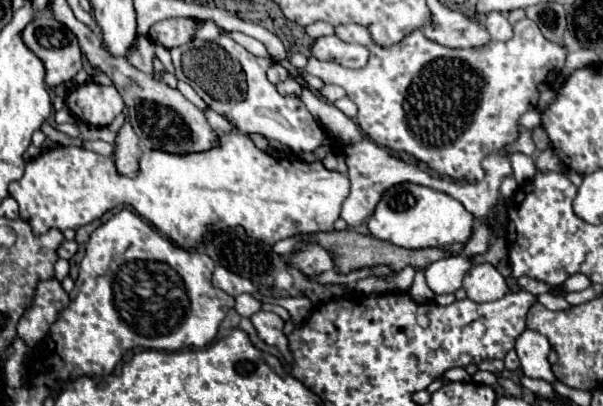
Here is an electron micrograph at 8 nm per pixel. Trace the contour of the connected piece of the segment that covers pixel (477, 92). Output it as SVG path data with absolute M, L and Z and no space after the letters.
M524 17L520 19L516 25L514 25L514 37L508 39L508 41L490 41L488 45L484 47L472 47L472 49L450 49L450 47L444 47L440 43L432 43L428 37L424 37L424 33L420 29L414 29L412 33L408 33L400 43L396 45L390 45L390 47L380 47L380 45L374 45L374 43L368 43L366 45L370 49L370 61L364 69L346 69L342 65L338 65L336 61L320 61L316 59L314 55L310 55L308 59L308 67L302 69L304 73L308 75L314 75L318 79L322 79L324 83L334 83L334 85L340 85L346 89L346 95L358 105L358 125L360 129L378 145L382 147L388 147L392 151L406 151L408 155L416 157L418 161L424 161L428 163L430 169L434 169L438 175L448 175L450 179L482 179L484 177L484 171L480 167L480 161L484 155L488 153L494 153L498 151L500 147L512 143L512 139L516 139L518 135L518 119L522 113L526 113L528 109L534 109L536 107L536 101L540 97L540 85L552 85L556 75L560 73L560 69L564 67L564 59L568 55L568 51L560 45L560 43L552 43L548 41L540 27Z

